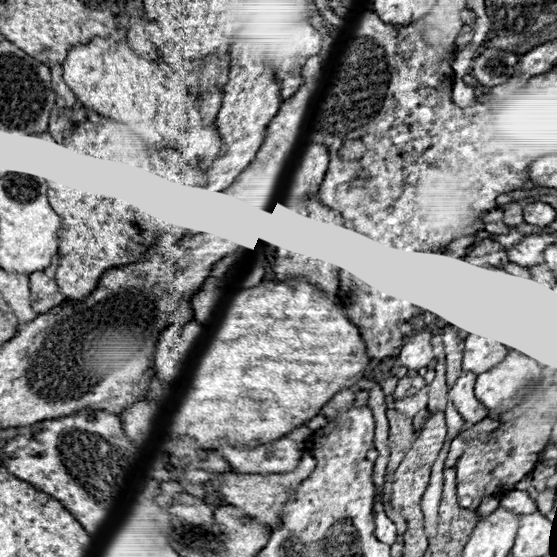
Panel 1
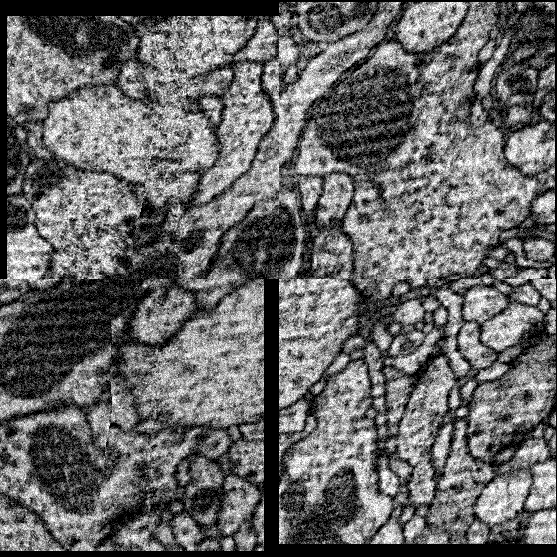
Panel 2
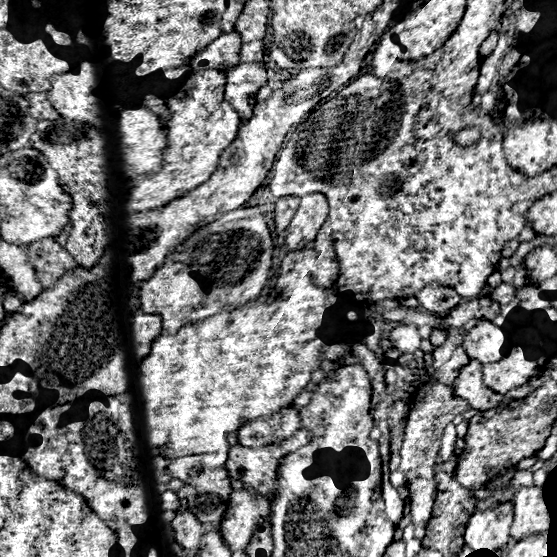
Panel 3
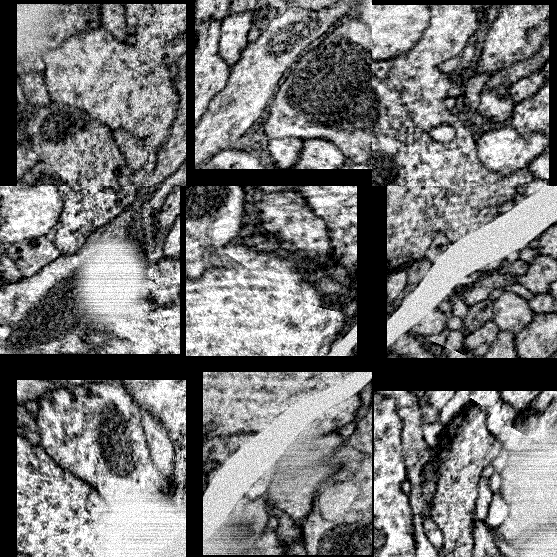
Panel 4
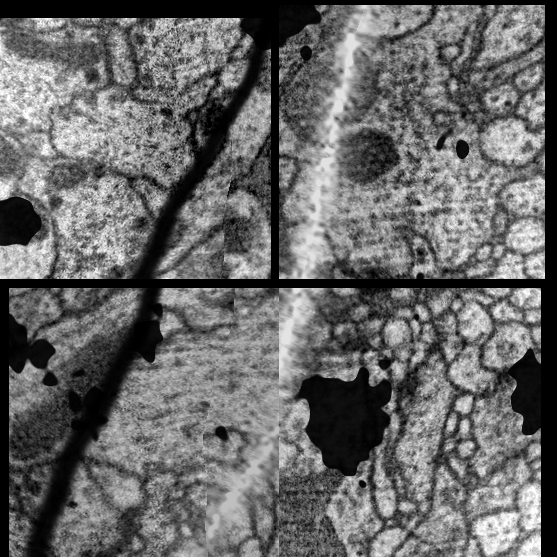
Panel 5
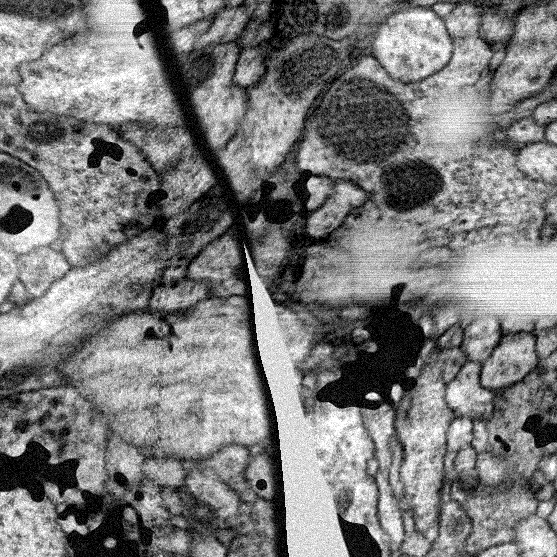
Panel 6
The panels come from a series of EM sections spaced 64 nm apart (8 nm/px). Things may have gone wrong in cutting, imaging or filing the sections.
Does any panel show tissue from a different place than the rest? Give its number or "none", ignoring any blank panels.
none

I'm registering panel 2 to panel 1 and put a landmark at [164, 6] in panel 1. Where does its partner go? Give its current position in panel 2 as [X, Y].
[162, 52]

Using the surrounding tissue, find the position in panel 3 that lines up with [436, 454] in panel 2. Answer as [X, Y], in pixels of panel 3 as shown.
[432, 480]

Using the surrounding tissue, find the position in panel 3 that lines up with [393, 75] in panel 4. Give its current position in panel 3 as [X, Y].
[427, 75]

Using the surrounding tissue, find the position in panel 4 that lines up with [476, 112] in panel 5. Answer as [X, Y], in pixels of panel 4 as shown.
[470, 125]

